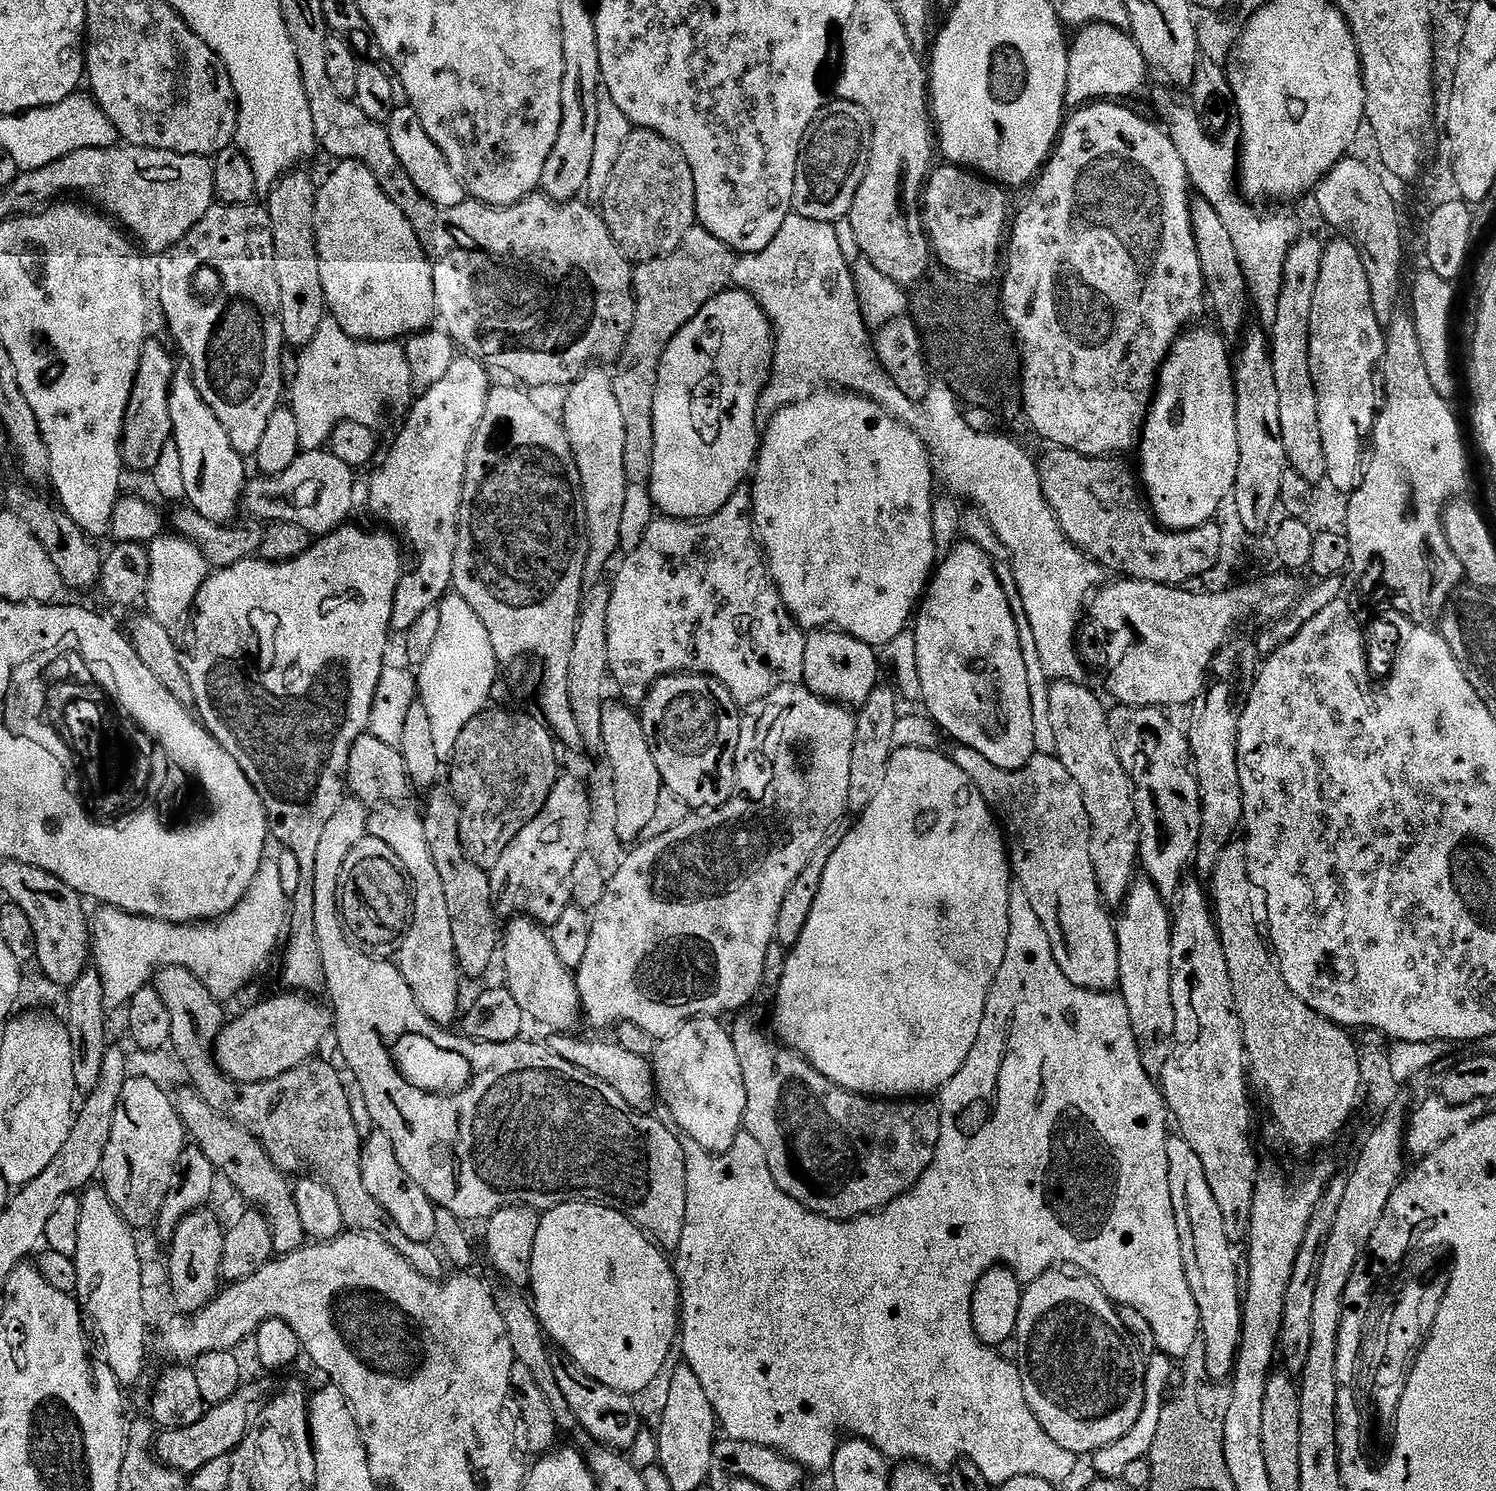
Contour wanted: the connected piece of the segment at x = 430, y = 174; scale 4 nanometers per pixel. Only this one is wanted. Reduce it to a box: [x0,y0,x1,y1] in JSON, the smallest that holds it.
[387,106,466,208]

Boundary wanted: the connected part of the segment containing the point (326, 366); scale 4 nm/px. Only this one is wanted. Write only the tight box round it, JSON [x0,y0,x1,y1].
[290,318,414,452]

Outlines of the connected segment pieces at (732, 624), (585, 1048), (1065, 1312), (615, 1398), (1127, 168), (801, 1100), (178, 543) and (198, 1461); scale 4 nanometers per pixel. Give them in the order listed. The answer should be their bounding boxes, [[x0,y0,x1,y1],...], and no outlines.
[[606,486,806,706],[546,1034,658,1114],[1014,1271,1146,1458],[551,1350,642,1450],[1002,102,1206,458],[731,1024,940,1220],[146,534,210,630],[155,1384,264,1474]]

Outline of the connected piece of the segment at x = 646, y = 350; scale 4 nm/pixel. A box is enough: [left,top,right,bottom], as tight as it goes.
[611,227,737,484]

